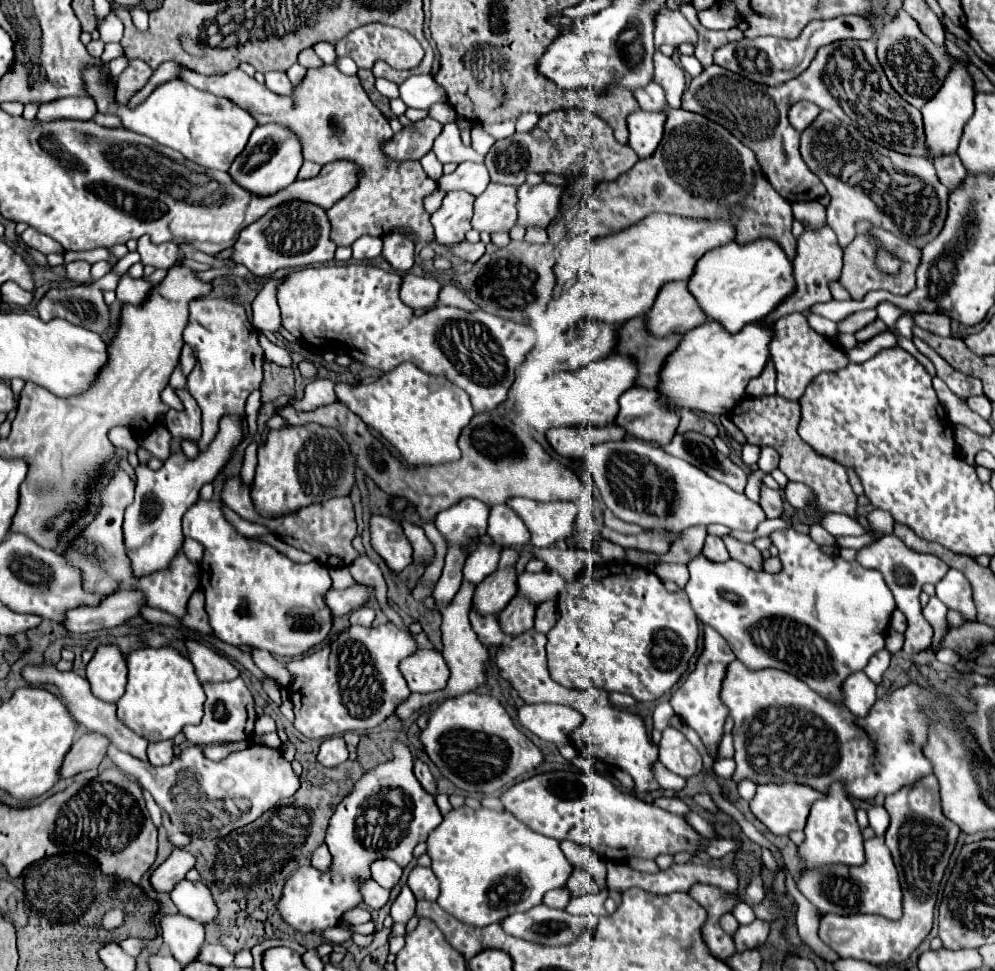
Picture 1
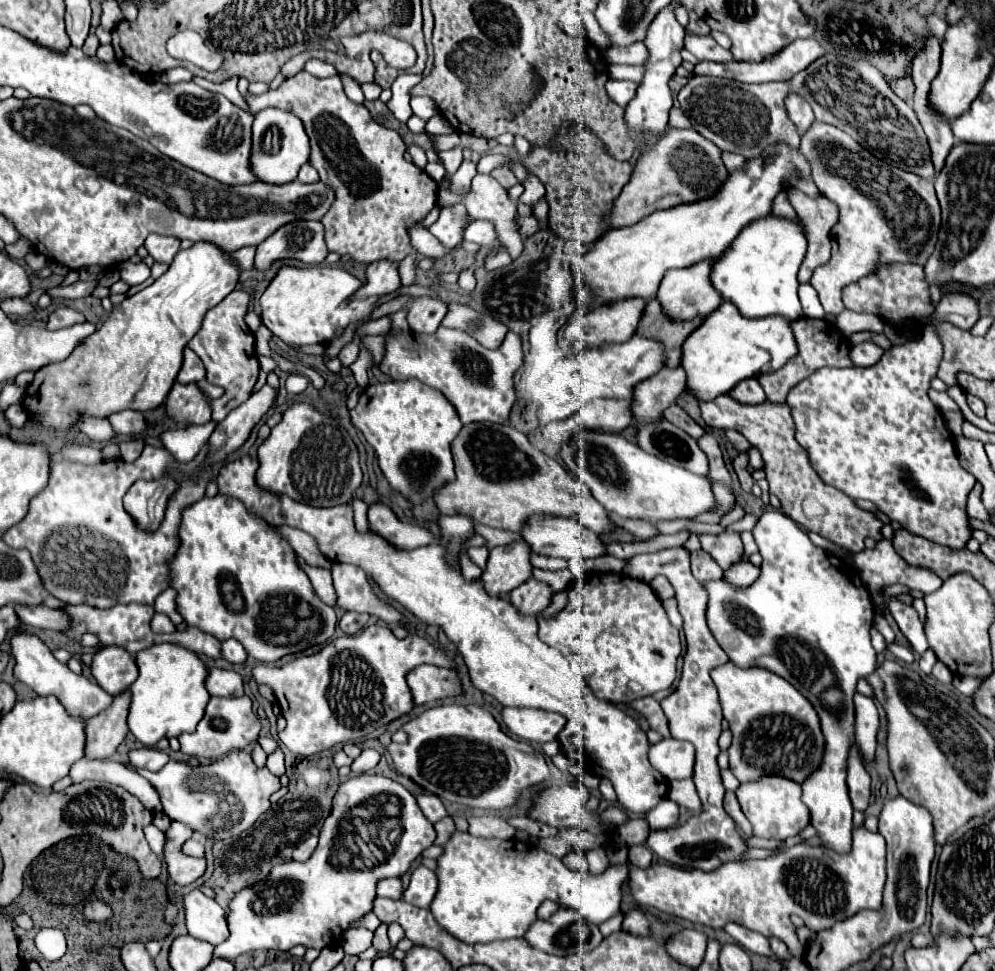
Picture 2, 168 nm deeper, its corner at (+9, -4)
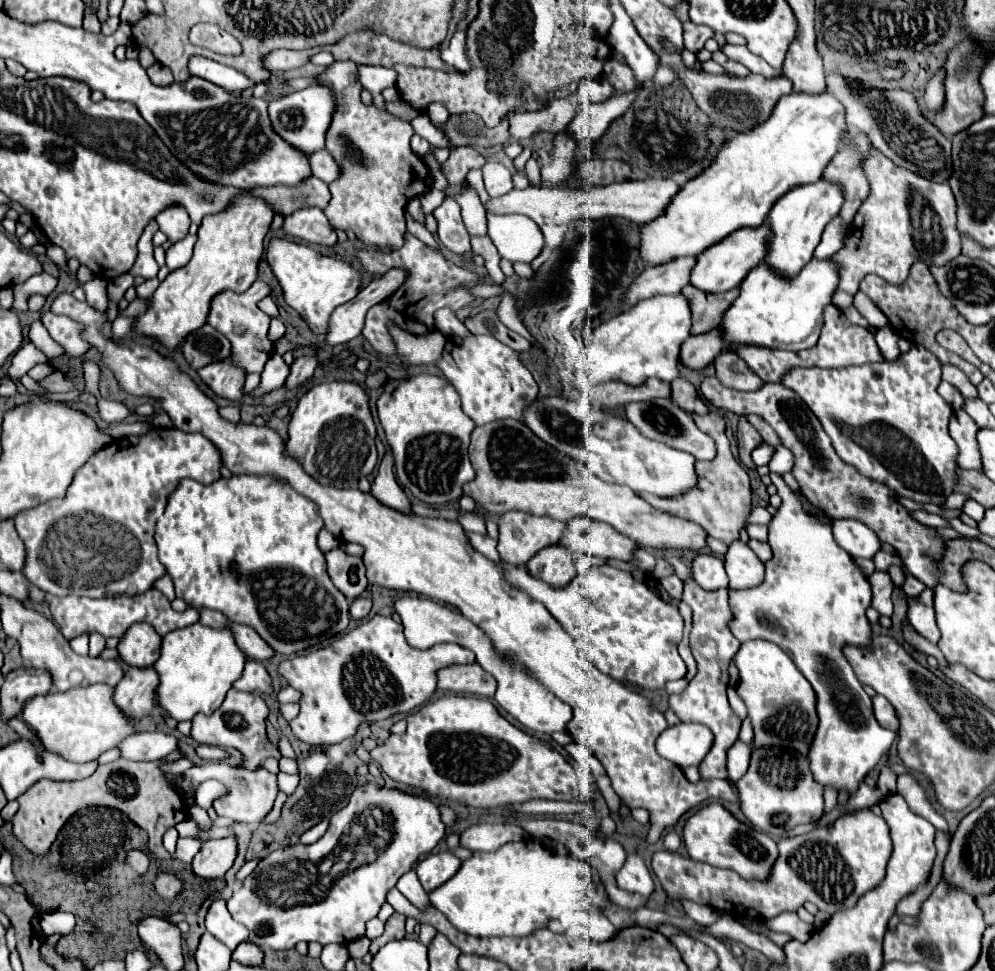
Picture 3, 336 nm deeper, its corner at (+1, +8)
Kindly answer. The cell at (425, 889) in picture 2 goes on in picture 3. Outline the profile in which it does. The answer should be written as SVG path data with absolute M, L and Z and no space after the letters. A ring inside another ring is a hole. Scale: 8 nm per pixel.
M443 852L443 854L425 856L417 864L415 872L417 872L417 878L423 884L423 888L427 892L431 892L431 890L439 888L441 884L445 884L449 878L453 878L459 868L461 868L461 860L451 852Z

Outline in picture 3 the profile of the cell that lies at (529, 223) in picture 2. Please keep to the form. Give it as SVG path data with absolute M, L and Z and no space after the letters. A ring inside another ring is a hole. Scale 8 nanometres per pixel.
M629 180L615 182L597 188L547 188L547 186L529 186L525 190L511 190L501 198L489 198L483 208L491 214L523 214L529 216L543 232L547 248L559 248L567 230L567 224L575 218L593 218L603 216L623 216L639 224L647 224L665 214L667 204L679 192L679 184L673 180Z

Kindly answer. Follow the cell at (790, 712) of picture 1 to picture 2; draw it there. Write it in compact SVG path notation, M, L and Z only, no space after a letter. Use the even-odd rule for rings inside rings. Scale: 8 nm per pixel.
M733 662L715 668L711 672L711 678L719 690L723 718L729 722L733 734L733 744L729 748L729 768L739 782L761 780L763 776L783 776L795 780L797 784L803 784L805 778L809 778L815 770L819 770L825 756L825 738L821 732L819 716L815 708L807 702L807 698L799 694L787 680L765 668L741 670Z

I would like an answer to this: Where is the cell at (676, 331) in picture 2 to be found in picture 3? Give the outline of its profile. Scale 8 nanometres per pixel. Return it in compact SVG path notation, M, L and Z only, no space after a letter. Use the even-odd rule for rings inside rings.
M685 286L681 290L689 300L691 300L691 312L693 312L693 330L695 332L709 332L723 320L723 314L729 310L733 300L739 296L739 288L733 288L731 292L723 294L711 294L711 292L701 292L695 286Z

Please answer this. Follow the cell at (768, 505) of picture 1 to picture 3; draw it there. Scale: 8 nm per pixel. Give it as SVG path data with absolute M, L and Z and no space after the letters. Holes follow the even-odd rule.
M739 416L737 440L739 440L739 458L741 458L741 462L743 462L747 468L755 468L755 464L751 462L751 450L761 444L761 436L759 436L759 432L749 424L749 420L747 420L745 416Z

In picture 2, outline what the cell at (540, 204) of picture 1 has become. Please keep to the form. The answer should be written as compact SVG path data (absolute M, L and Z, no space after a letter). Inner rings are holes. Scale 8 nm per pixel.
M529 174L527 182L523 186L525 186L525 192L519 196L519 202L527 204L527 206L535 206L545 196L545 188L541 186L541 182L533 174Z

